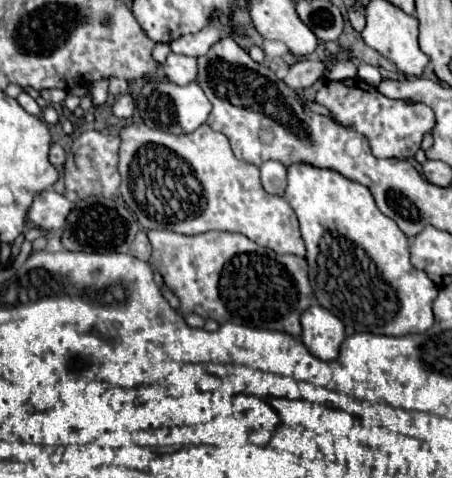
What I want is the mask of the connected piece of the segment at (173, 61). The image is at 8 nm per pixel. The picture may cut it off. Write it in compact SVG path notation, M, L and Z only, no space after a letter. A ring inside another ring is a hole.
M168 53L166 63L162 65L166 77L176 83L176 85L188 85L192 81L196 81L196 57L188 57L188 55L176 55L176 53Z

